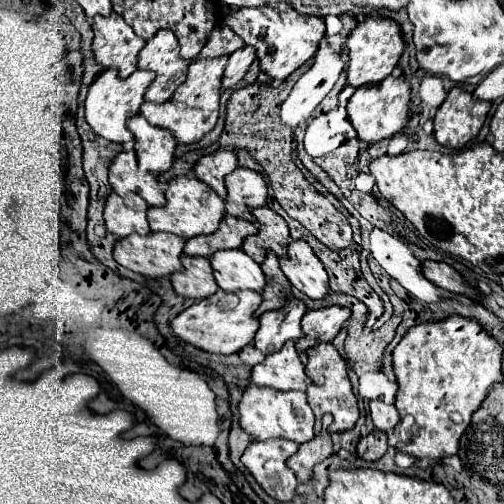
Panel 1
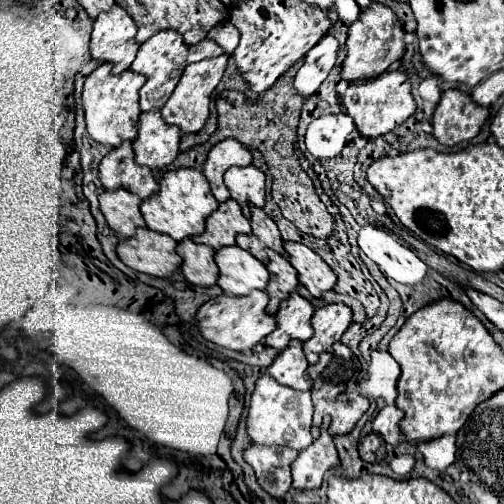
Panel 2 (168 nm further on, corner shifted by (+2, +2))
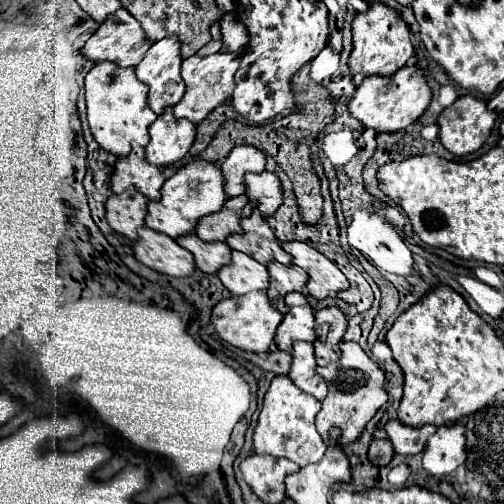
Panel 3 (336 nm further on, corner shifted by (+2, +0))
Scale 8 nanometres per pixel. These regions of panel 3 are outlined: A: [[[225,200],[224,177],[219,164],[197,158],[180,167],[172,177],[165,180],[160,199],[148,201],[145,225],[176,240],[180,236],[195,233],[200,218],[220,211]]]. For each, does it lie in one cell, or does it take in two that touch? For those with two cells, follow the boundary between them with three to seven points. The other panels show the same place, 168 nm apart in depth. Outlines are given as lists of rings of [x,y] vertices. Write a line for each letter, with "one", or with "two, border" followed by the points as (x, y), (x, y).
A: one

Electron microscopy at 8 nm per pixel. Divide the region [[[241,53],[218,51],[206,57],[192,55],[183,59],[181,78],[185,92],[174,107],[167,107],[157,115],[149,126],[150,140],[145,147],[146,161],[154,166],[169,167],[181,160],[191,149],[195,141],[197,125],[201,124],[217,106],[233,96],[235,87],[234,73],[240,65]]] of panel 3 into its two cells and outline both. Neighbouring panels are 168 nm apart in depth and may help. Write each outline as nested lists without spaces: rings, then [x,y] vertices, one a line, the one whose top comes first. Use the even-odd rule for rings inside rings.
[[[218,51],[206,57],[192,55],[183,59],[181,78],[184,81],[185,92],[178,103],[172,107],[174,118],[186,119],[192,124],[201,124],[217,106],[233,96],[235,87],[234,73],[240,65],[241,53]]]
[[[167,107],[149,126],[146,161],[159,167],[175,164],[190,151],[196,130],[197,125],[186,119],[174,118],[172,107]]]

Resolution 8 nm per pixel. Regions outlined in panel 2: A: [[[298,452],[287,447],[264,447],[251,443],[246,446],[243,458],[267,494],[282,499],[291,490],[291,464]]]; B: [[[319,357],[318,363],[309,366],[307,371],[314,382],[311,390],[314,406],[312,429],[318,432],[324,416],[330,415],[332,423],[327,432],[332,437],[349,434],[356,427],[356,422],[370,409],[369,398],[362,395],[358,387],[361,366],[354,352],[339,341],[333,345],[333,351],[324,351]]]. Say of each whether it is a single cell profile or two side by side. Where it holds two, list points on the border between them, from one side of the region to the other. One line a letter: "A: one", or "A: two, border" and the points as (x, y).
A: one
B: one

